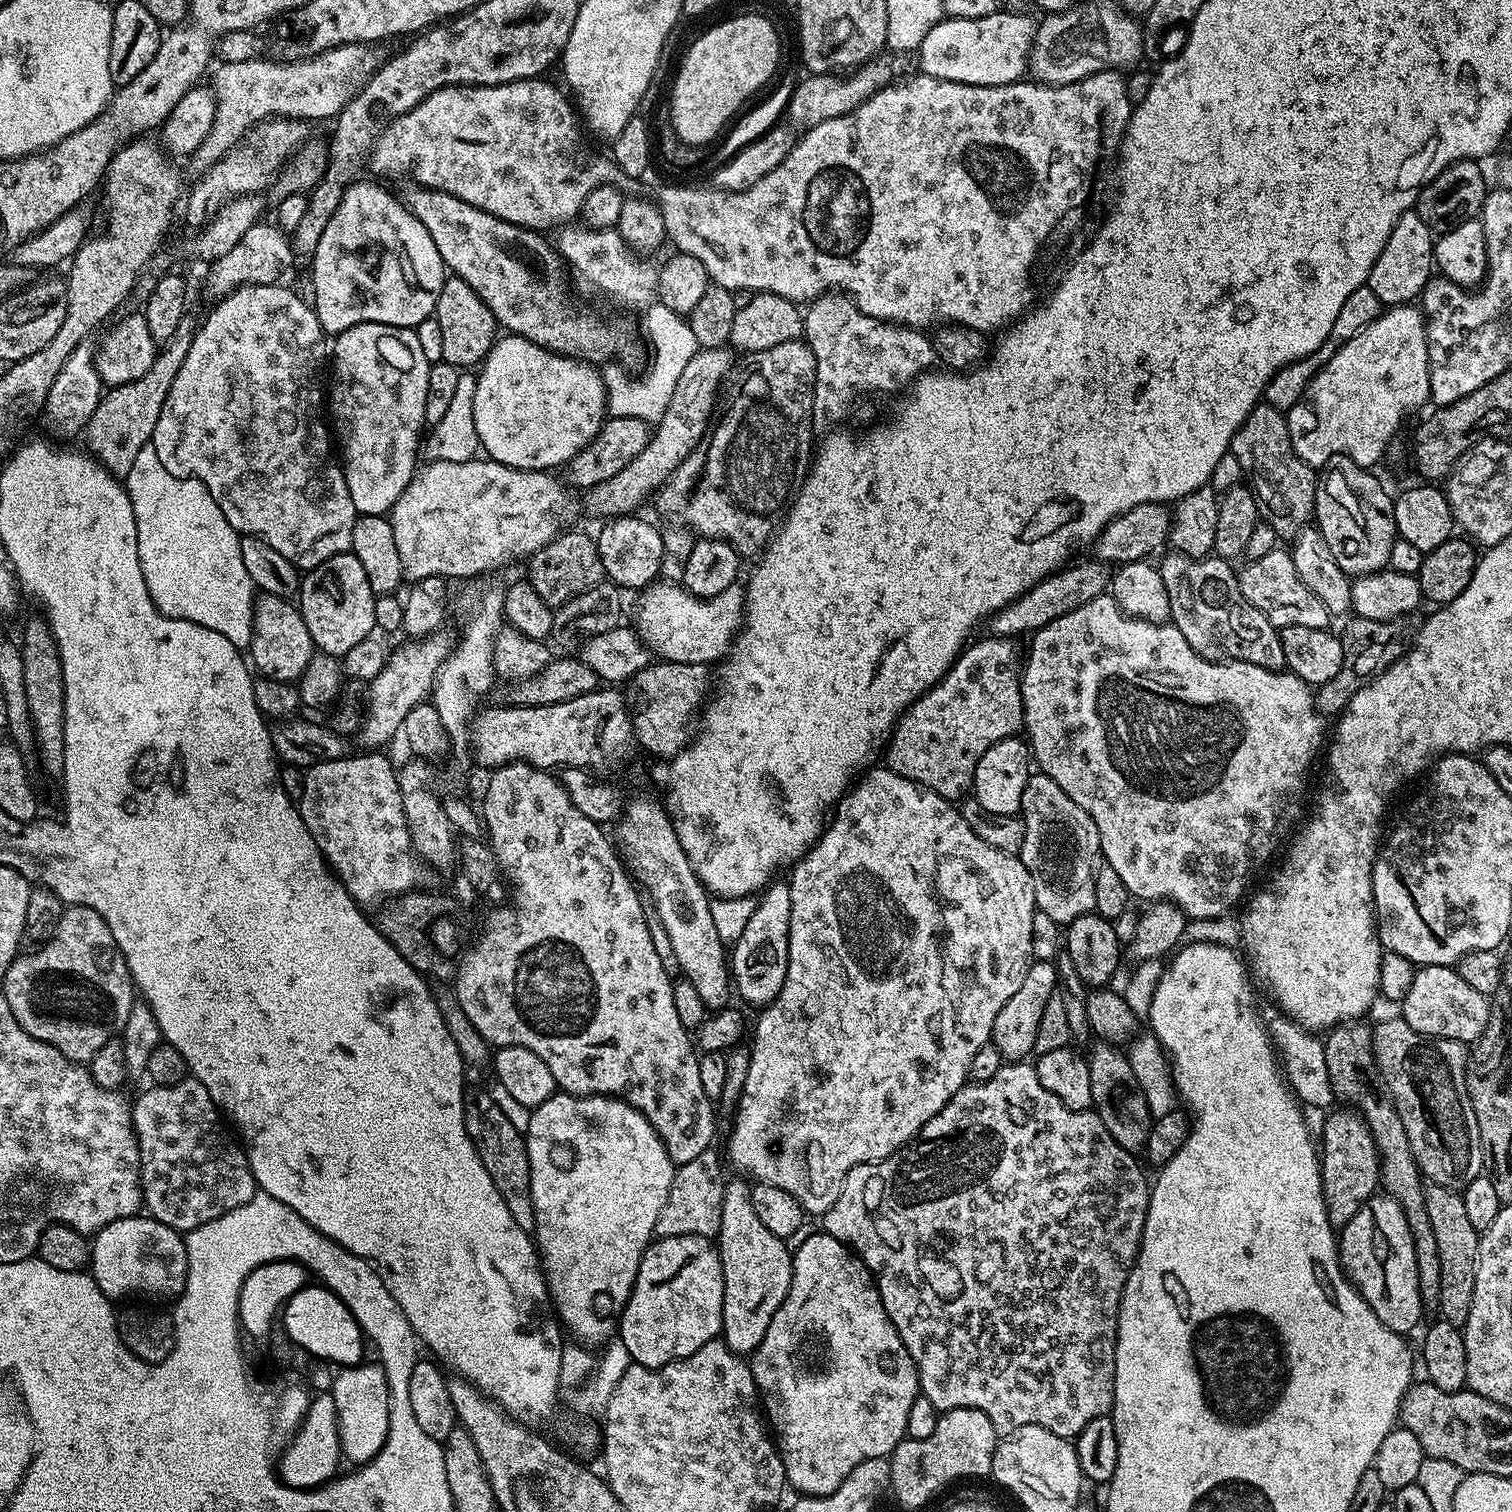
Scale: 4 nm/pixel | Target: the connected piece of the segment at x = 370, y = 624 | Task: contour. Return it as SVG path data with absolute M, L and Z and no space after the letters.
M354 553L334 554L334 558L326 558L318 567L311 569L301 579L298 593L298 607L306 622L306 630L310 630L313 645L319 651L337 658L343 658L354 651L360 642L373 635L376 628L374 606L377 600L375 590L370 586L370 578L366 578L366 570L362 570L362 562Z

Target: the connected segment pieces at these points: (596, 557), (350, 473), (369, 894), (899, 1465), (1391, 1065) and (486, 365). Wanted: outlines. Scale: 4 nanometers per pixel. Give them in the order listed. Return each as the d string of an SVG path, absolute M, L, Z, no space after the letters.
M561 531L546 546L542 546L542 550L531 556L526 567L528 583L534 586L534 590L538 590L542 602L549 604L553 610L563 606L570 598L605 583L606 580L596 541L584 532Z
M359 324L339 333L335 340L330 348L330 420L334 425L335 439L338 444L340 439L344 447L342 467L346 486L350 490L350 502L354 502L361 516L382 516L391 513L394 502L402 498L406 486L418 471L416 452L418 456L422 448L422 433L426 428L424 415L430 365L411 328Z
M368 750L363 754L365 756L349 754L307 769L298 807L302 822L306 822L306 830L310 830L314 842L318 842L318 850L324 855L329 868L340 877L345 890L361 906L380 906L393 896L403 896L413 891L417 887L416 879L420 876L421 865L416 851L412 849L412 835L404 813L397 769L392 769L391 762L380 756L384 754L379 751Z
M955 1408L943 1413L934 1434L921 1440L903 1439L891 1454L890 1487L904 1508L920 1508L943 1484L963 1476L985 1476L992 1470L998 1437L988 1415L977 1408Z
M1402 1018L1384 1020L1372 1028L1372 1049L1376 1065L1384 1076L1392 1101L1396 1103L1398 1118L1406 1126L1406 1138L1412 1147L1416 1165L1425 1181L1462 1190L1484 1171L1484 1155L1478 1134L1478 1122L1468 1097L1468 1061L1470 1052L1459 1040L1418 1034Z
M501 335L479 365L474 392L474 430L478 430L481 449L499 464L524 468L527 472L556 470L559 464L567 465L599 434L607 411L608 390L595 363L559 356L524 336Z

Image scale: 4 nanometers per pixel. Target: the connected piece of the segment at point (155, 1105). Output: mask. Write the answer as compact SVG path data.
M186 1078L174 1086L148 1086L132 1104L132 1133L140 1151L140 1195L147 1215L187 1234L214 1218L245 1205L258 1189L249 1168L247 1151L232 1142L220 1120L220 1110L210 1098L206 1086Z

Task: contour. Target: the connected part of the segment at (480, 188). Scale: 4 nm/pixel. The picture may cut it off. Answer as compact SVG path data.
M544 78L434 90L414 110L385 126L366 161L367 167L380 176L409 176L413 185L442 190L519 228L545 230L554 224L563 225L581 215L586 198L599 184L620 186L626 180L615 160L599 156L588 145L581 117L573 101L565 96Z

